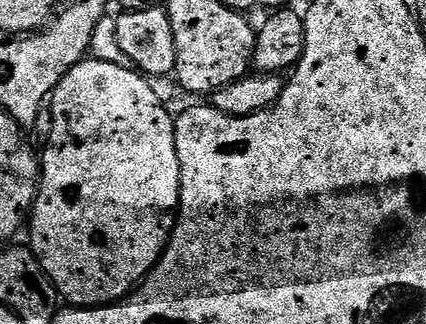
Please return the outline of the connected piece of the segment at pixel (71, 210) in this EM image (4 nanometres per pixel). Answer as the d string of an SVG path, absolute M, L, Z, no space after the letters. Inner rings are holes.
M86 57L75 64L63 77L63 81L59 81L59 85L53 90L51 104L54 124L51 135L39 155L41 177L37 184L37 200L33 202L31 218L27 223L30 239L28 242L33 254L41 262L41 268L56 287L58 296L66 304L75 307L104 307L106 303L124 300L152 271L169 244L177 207L181 203L181 166L179 153L175 149L175 119L172 114L169 116L170 108L161 103L159 97L155 97L155 89L151 89L149 79L140 71L119 69L119 65L111 65L107 61L99 61L92 57Z

